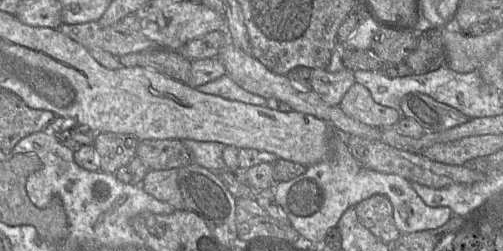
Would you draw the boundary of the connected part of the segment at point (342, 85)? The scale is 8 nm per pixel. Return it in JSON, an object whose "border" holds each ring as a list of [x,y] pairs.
{"border":[[[311,69],[310,88],[330,106],[339,106],[344,95],[356,83],[353,71],[343,69],[329,72],[322,69]]]}

